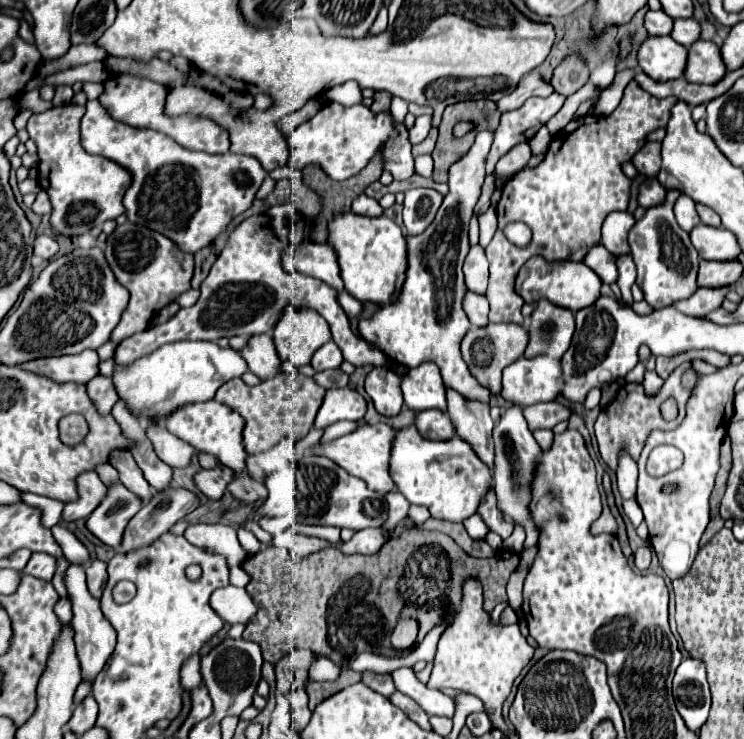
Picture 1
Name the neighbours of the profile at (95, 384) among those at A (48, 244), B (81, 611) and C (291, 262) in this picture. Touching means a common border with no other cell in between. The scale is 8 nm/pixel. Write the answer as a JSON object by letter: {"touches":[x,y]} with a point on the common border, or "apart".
{"A":"apart","B":"apart","C":"apart"}

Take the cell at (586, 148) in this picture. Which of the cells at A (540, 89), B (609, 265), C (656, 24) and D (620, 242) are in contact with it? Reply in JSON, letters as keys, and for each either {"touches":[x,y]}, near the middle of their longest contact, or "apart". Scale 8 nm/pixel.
{"A":"apart","B":{"touches":[590,249]},"C":"apart","D":{"touches":[605,218]}}

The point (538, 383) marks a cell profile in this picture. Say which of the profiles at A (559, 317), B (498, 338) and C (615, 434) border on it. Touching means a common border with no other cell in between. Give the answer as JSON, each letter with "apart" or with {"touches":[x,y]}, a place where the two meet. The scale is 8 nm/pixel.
{"A":{"touches":[544,356]},"B":{"touches":[503,370]},"C":"apart"}

